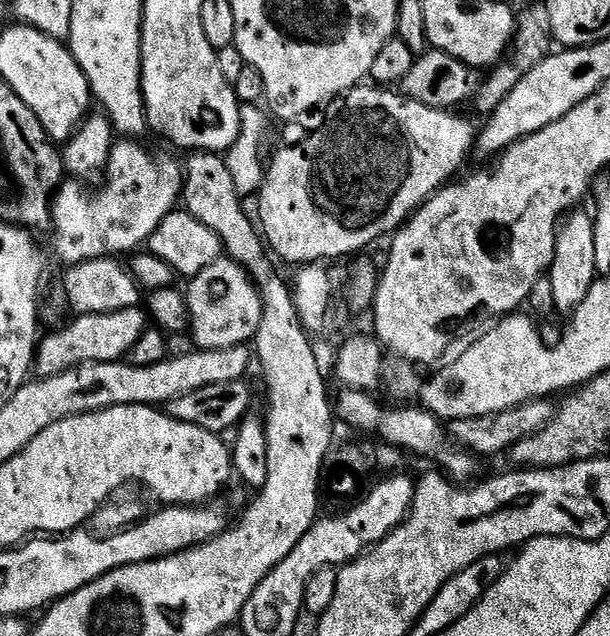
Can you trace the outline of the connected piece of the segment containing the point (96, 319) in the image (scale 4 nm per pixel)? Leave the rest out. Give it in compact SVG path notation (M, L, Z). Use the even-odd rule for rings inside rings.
M140 306L109 314L82 314L71 319L68 327L53 329L39 339L34 355L37 375L65 374L70 368L84 362L118 362L131 355L138 336L146 328L146 314Z

